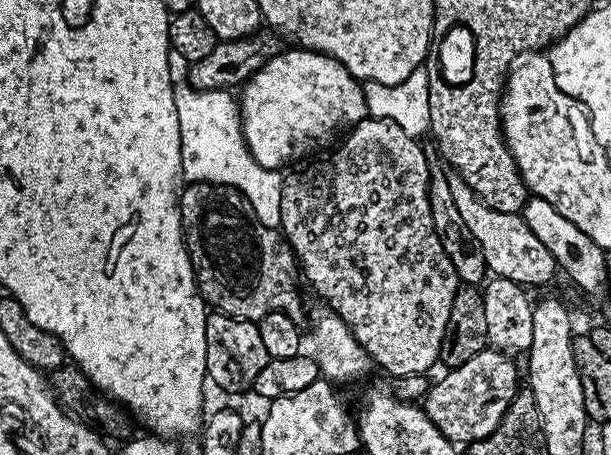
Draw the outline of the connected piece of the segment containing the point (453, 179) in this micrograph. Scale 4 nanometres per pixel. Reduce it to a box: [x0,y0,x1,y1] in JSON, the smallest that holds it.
[447,173,557,288]

